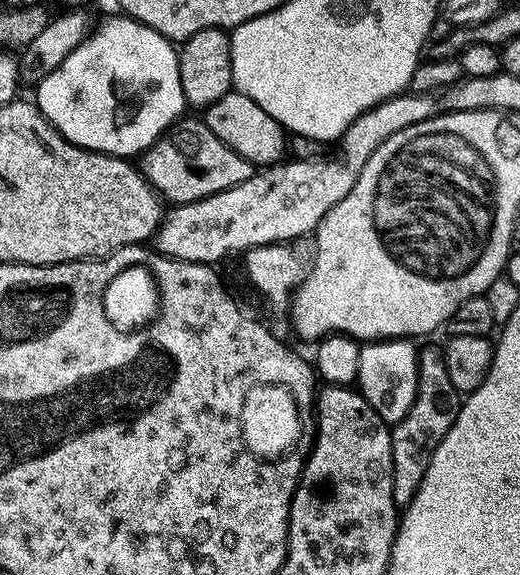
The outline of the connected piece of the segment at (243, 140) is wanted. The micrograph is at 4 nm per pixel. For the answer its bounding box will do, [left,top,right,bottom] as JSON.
[204,91,287,167]

